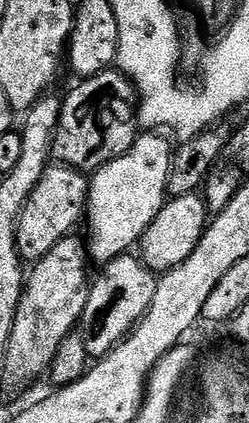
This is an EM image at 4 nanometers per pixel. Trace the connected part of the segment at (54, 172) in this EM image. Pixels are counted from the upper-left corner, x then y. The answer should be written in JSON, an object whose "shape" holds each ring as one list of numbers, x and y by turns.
{"shape":[[59,164,49,165,44,171,42,180,34,188,30,200,24,205,24,210,20,214,20,222,16,225,16,249,20,251,21,259,35,264,39,258,46,256,58,240,69,237,76,226,76,221,83,219,86,214,86,203,88,201,89,179,79,170,73,170,71,166,61,166]]}

